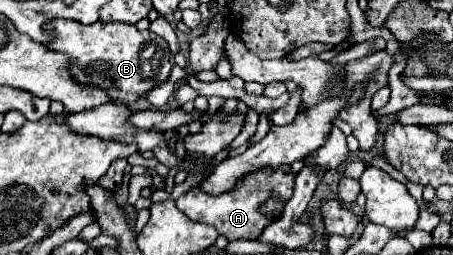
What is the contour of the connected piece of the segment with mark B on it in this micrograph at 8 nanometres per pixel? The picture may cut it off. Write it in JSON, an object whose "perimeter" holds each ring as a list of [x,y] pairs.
{"perimeter":[[[54,19],[48,21],[48,29],[56,33],[56,39],[48,47],[70,55],[74,79],[104,87],[114,101],[134,103],[150,89],[164,83],[174,67],[168,43],[152,31],[138,31],[136,25],[130,23],[96,21],[92,25],[82,25],[70,19]]]}

